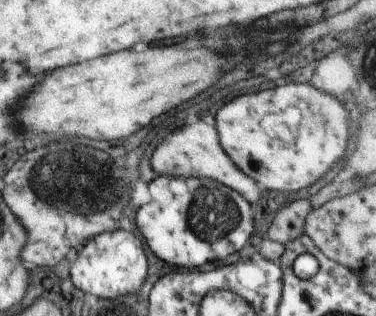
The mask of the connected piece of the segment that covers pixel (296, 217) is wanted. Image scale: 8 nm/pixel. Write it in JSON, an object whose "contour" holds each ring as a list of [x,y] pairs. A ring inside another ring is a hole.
{"contour":[[[295,200],[278,209],[267,228],[267,237],[282,246],[303,234],[305,217],[312,209],[308,200]]]}

